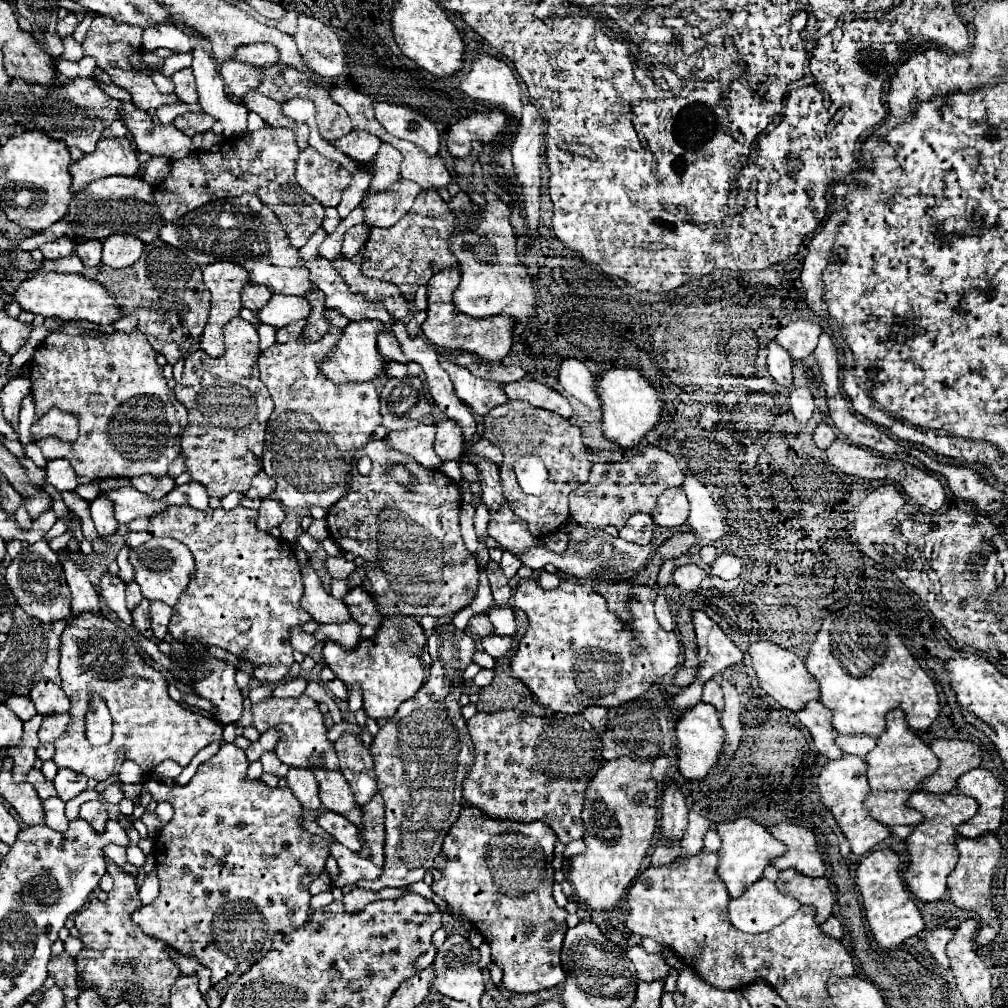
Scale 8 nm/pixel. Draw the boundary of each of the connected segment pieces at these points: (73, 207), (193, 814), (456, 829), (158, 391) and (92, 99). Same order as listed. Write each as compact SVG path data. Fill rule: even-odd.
M109 176L91 182L69 204L69 220L73 224L75 236L97 240L103 240L111 234L131 234L145 244L151 244L155 238L159 238L159 232L163 228L163 218L153 200L153 186L137 176Z
M223 742L221 748L219 748L219 752L209 762L203 762L199 766L197 774L191 778L189 784L169 788L163 782L153 780L153 778L143 784L143 788L147 792L151 792L153 800L157 800L157 802L169 802L173 806L173 810L175 810L175 816L161 828L161 832L159 832L159 836L155 840L155 846L153 846L153 854L157 858L157 878L159 878L159 886L161 886L159 896L149 906L141 906L139 910L135 910L131 914L131 920L145 934L171 944L173 948L181 950L183 954L195 956L203 966L207 966L211 970L211 982L213 984L217 984L219 980L223 980L225 976L229 976L233 972L247 972L251 968L251 964L259 962L259 958L263 958L269 952L271 940L273 940L273 936L277 932L283 932L287 928L301 928L307 922L309 900L311 900L309 884L325 870L325 860L329 856L327 846L325 846L325 842L321 842L319 836L313 836L313 834L307 834L307 832L301 830L299 818L301 818L303 812L301 812L301 804L293 796L293 792L289 788L269 788L263 782L247 780L245 772L247 772L245 750L237 748L233 742Z
M463 808L459 820L453 824L447 840L443 842L443 852L449 856L449 864L441 870L443 878L431 884L433 892L447 902L451 914L467 916L481 932L481 936L489 942L491 960L503 970L505 988L515 994L539 992L565 980L561 966L561 944L567 932L567 912L563 908L557 908L553 898L555 870L551 862L555 844L557 834L545 824L497 822L479 816L479 812L471 812L471 808Z
M135 328L133 332L113 332L107 342L89 334L69 336L65 332L51 332L45 342L35 350L31 360L31 394L35 400L35 422L51 408L61 408L77 416L79 436L75 442L63 442L55 436L39 438L35 444L47 460L65 458L77 472L79 484L101 482L105 478L133 478L151 474L155 478L167 476L169 464L181 454L181 432L187 428L187 408L175 398L167 386L163 368L155 360L157 352L147 338Z
M75 78L63 84L63 88L55 88L47 94L43 102L43 112L37 112L33 128L47 130L51 138L63 140L67 146L77 146L85 154L95 152L97 140L101 132L113 122L119 120L121 102L107 96L91 78Z

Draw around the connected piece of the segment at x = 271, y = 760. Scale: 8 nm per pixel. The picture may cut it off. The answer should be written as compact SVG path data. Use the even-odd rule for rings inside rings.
M271 750L271 752L265 752L265 754L259 758L259 762L263 764L263 770L265 770L265 772L269 772L269 774L277 774L277 776L281 776L281 778L287 776L289 766L283 764L283 762L277 758L277 754L275 754L273 750Z

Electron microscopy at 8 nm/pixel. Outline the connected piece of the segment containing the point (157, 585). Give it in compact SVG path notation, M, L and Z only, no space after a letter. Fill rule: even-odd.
M153 538L143 546L137 546L129 552L129 560L135 568L135 582L141 586L141 592L147 600L161 600L169 606L175 606L179 596L187 590L191 582L191 572L195 562L185 544L173 538Z

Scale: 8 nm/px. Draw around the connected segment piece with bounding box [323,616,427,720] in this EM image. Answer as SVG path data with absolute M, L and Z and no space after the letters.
M395 616L395 618L385 618L383 628L379 630L379 636L375 636L375 640L363 640L359 650L355 652L343 652L339 644L325 642L323 658L325 658L325 664L335 672L335 676L347 688L351 688L353 684L361 686L363 710L369 718L389 720L391 716L395 716L397 708L405 700L413 698L417 690L423 686L425 670L419 656L425 642L427 638L415 618Z

